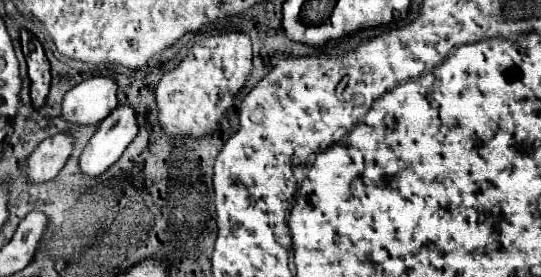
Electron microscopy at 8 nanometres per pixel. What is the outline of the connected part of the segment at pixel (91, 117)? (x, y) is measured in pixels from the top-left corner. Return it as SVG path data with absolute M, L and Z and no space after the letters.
M92 77L64 95L62 117L68 123L100 125L116 107L116 81L108 77Z

